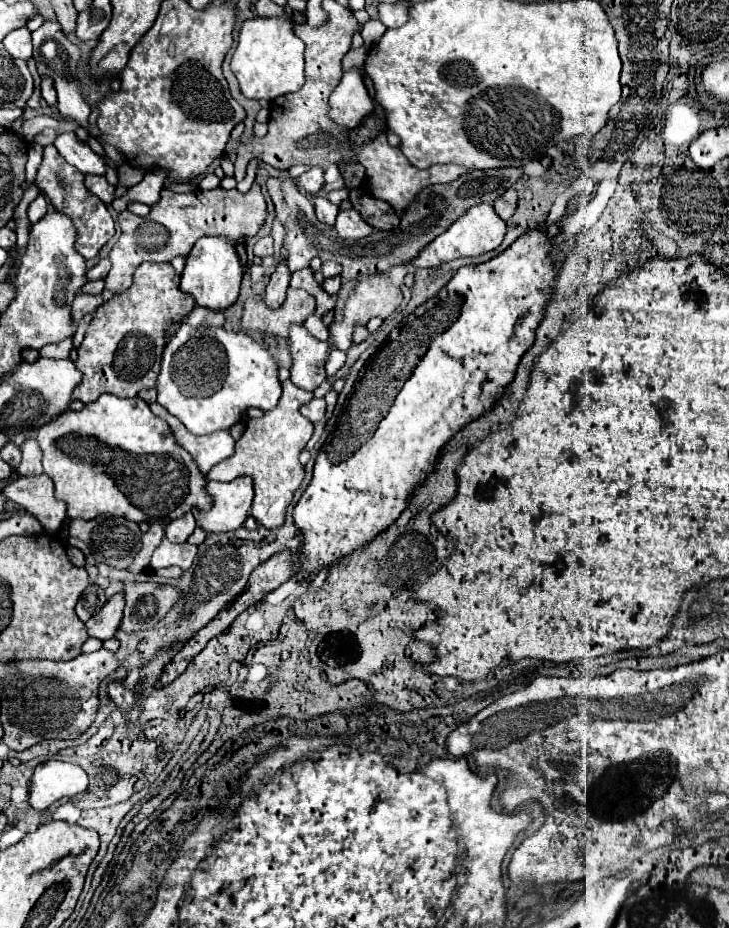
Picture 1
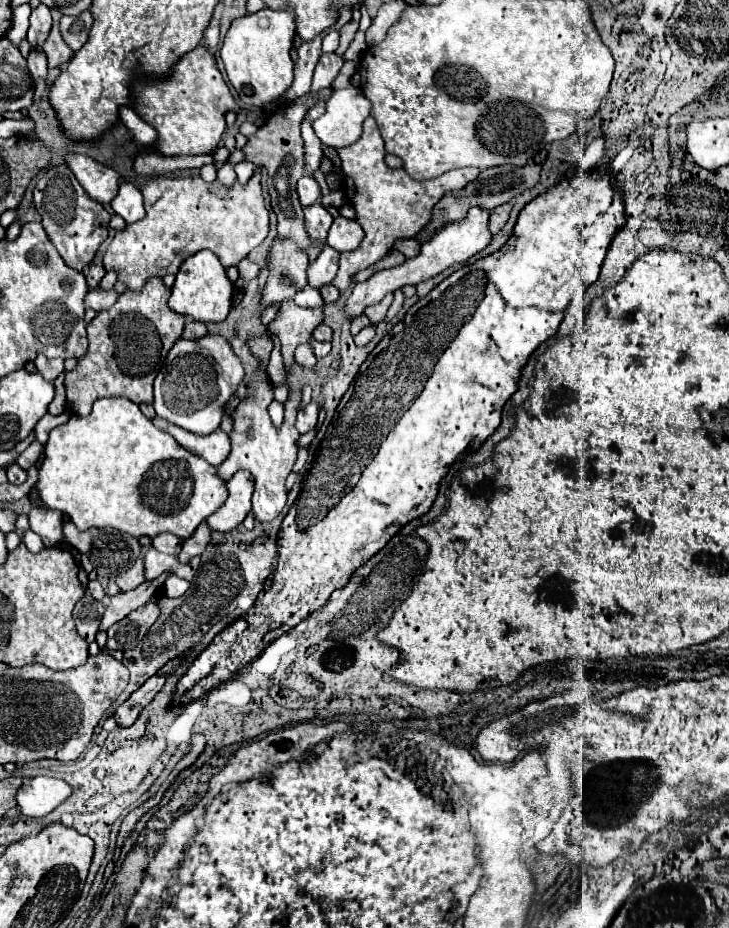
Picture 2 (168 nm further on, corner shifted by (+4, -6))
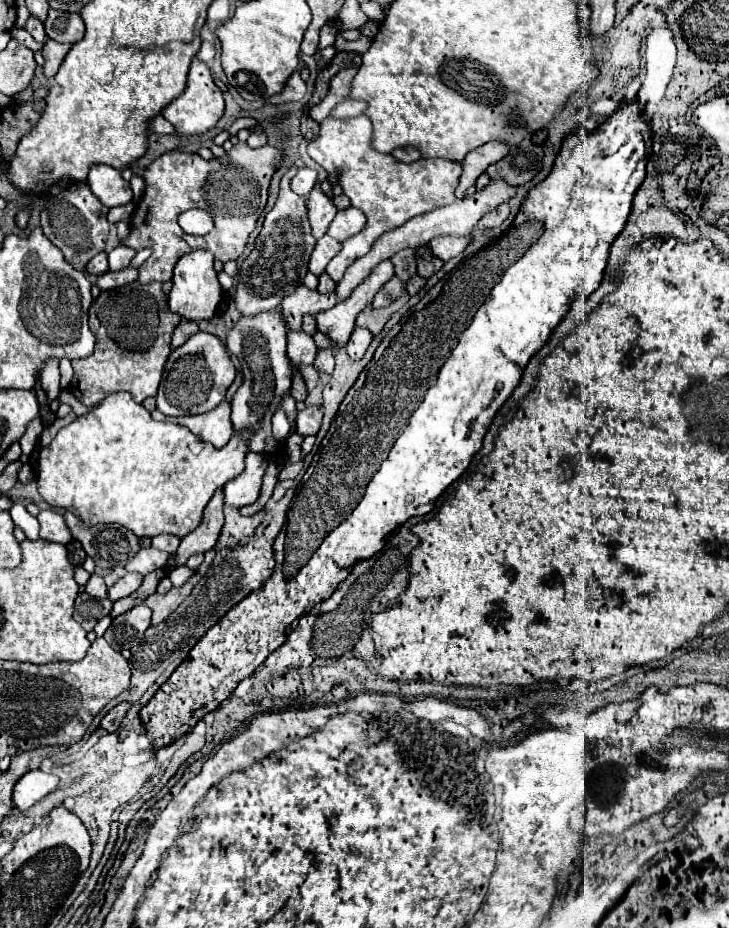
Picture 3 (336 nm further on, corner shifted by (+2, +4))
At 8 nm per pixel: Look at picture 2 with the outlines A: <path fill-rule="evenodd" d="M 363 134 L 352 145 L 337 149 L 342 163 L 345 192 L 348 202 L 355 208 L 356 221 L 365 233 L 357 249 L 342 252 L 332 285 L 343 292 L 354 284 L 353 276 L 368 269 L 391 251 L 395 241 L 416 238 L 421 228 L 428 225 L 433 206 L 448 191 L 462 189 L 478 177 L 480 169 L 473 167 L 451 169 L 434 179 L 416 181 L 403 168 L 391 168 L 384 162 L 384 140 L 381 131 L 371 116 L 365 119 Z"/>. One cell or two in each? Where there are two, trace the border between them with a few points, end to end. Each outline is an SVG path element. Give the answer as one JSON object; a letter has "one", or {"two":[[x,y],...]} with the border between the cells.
{"A":"one"}

